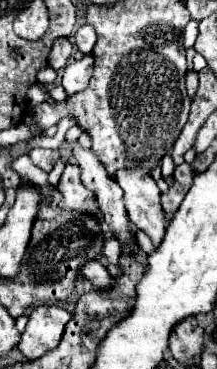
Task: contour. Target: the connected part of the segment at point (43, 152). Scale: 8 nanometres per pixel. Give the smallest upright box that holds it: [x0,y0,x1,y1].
[28,148,60,172]

